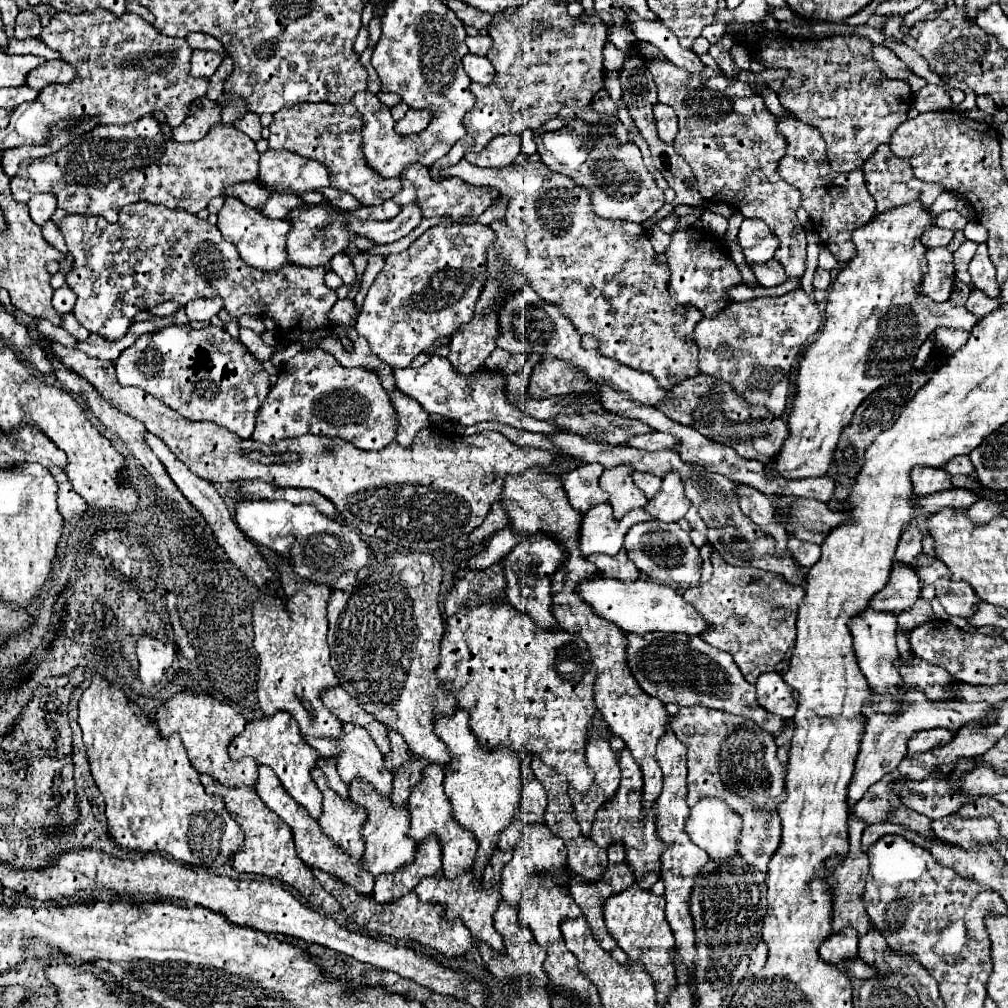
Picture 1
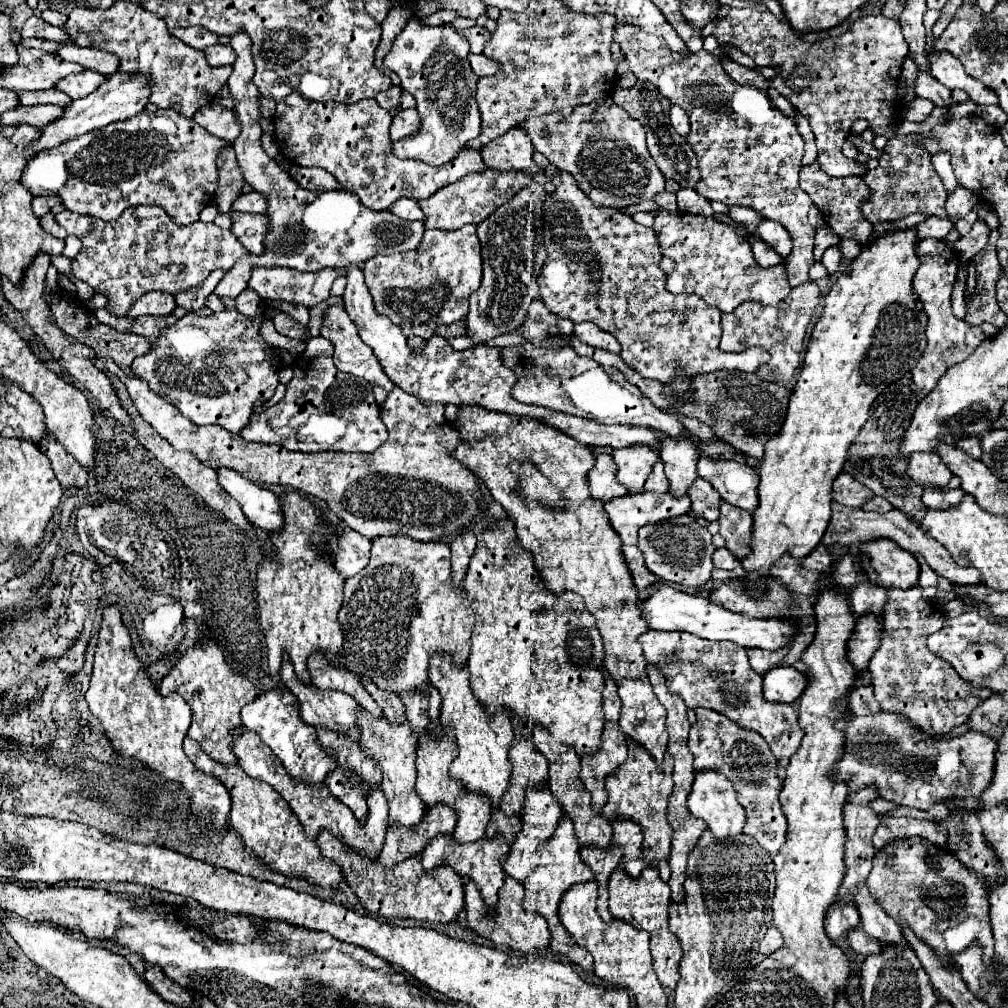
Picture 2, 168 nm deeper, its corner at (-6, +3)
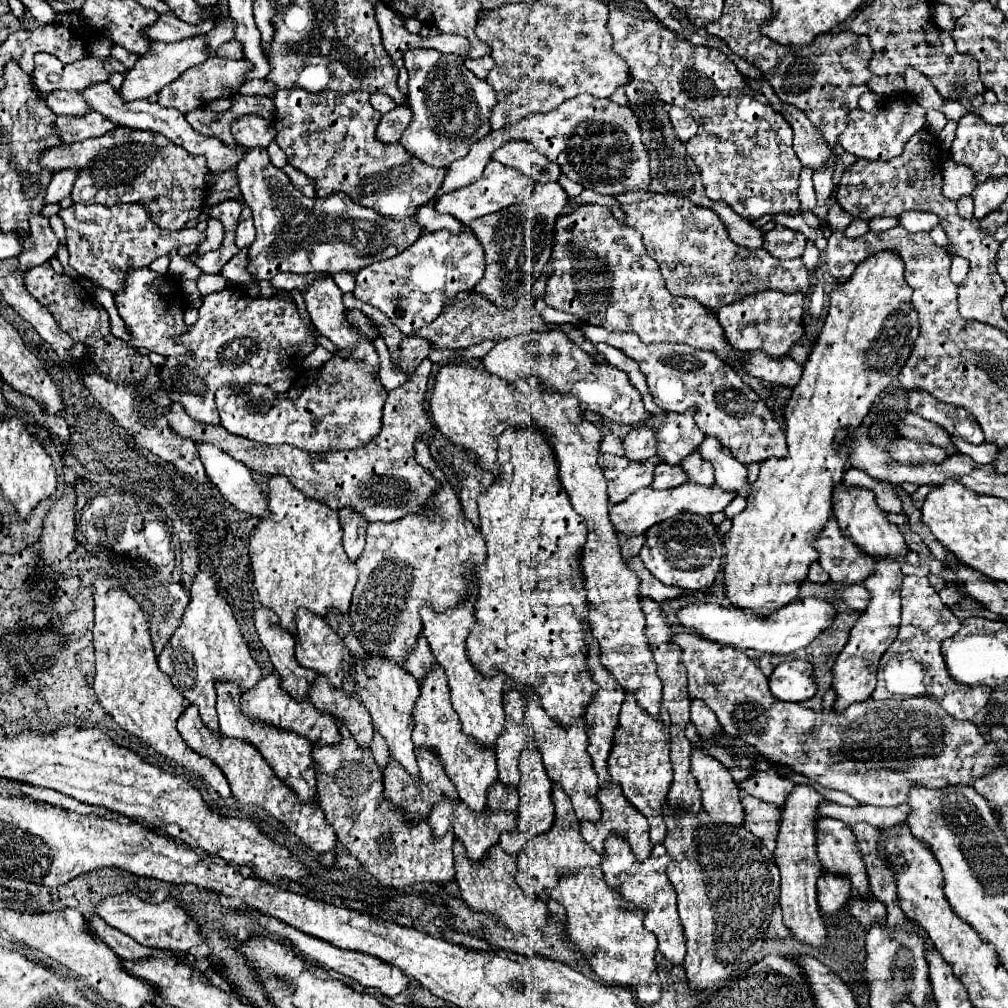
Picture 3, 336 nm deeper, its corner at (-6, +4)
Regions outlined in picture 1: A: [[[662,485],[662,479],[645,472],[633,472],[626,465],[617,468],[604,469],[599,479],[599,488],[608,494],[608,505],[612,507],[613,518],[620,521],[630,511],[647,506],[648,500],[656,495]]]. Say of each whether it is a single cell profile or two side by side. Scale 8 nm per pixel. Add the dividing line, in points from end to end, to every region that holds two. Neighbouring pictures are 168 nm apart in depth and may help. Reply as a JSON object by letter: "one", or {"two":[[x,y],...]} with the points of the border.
{"A":{"two":[[634,472],[630,476],[632,481],[648,499]]}}

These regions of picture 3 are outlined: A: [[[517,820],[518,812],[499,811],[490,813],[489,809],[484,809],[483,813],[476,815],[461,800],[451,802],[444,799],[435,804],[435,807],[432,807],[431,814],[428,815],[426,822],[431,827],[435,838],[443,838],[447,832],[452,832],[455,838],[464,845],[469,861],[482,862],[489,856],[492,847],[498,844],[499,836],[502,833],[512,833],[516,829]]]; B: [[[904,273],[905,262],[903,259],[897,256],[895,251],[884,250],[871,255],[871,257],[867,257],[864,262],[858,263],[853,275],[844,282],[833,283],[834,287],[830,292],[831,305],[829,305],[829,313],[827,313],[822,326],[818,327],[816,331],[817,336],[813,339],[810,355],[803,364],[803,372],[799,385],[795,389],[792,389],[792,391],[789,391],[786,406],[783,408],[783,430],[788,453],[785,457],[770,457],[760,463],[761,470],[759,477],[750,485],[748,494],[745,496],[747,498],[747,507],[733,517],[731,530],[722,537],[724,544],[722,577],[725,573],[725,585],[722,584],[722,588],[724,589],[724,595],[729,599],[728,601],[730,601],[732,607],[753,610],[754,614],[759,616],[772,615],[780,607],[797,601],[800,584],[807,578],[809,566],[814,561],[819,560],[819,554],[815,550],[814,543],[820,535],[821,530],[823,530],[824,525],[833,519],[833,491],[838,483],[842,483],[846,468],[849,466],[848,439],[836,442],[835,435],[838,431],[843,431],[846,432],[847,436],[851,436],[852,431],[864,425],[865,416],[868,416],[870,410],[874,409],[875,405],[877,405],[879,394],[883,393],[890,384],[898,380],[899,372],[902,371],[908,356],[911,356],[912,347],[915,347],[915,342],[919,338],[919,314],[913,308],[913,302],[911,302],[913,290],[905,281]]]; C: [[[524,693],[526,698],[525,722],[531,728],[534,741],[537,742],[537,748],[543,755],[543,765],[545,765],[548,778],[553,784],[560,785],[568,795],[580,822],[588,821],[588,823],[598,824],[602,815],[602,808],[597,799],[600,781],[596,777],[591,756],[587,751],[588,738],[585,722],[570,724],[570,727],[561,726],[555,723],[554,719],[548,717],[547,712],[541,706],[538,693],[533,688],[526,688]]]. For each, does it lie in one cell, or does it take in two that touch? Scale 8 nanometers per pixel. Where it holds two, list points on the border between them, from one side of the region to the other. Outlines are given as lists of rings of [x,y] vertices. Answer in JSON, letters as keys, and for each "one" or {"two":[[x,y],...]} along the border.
{"A":"one","B":"one","C":"one"}

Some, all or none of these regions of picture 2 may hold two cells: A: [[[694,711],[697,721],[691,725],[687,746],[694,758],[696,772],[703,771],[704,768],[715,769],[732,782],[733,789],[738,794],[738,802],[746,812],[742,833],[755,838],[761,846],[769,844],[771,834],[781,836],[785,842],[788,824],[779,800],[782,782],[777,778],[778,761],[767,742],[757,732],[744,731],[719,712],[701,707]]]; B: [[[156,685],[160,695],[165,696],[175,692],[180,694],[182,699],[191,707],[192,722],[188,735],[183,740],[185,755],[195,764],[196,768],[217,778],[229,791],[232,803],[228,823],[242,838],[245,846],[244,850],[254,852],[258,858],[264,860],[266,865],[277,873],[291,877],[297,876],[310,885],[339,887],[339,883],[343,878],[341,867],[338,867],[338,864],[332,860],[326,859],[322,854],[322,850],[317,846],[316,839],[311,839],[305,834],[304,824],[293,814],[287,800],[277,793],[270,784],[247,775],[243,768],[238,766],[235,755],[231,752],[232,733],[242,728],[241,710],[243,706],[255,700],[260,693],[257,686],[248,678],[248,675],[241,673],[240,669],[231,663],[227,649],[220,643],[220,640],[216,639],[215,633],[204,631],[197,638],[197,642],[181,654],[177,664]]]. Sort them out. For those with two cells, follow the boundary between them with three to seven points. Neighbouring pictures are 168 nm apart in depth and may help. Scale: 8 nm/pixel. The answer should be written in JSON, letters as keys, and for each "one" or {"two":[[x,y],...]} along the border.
{"A":"one","B":{"two":[[187,735],[192,737],[214,759],[227,765],[233,763],[237,765]]}}

